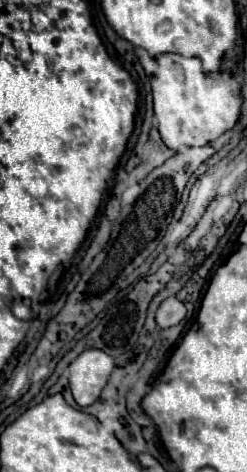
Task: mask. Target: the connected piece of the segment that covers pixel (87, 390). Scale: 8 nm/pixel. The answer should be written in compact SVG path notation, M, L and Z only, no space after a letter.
M91 348L81 352L69 364L69 388L73 392L75 402L79 406L93 404L101 396L101 390L107 384L113 368L113 358L103 350Z

